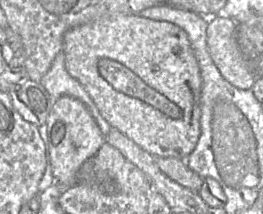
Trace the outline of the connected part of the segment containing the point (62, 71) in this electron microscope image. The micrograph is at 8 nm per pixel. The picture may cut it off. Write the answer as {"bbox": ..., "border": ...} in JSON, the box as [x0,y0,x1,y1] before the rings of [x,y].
{"bbox":[40,52,111,137],"border":[[[63,52],[56,55],[50,69],[42,77],[40,83],[49,93],[53,103],[64,95],[71,96],[82,101],[88,108],[104,137],[109,132],[111,126],[101,116],[99,110],[86,90],[66,71],[65,55]]]}

